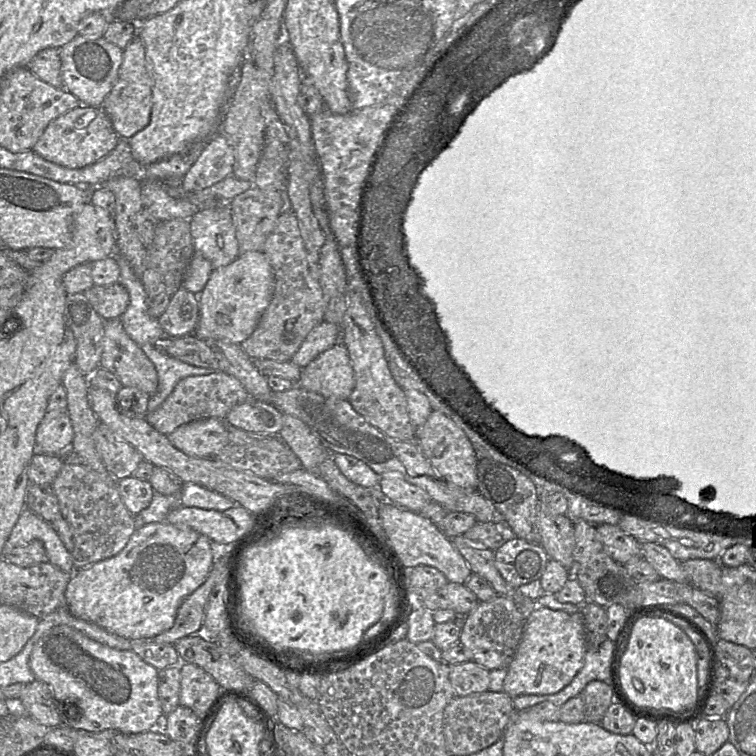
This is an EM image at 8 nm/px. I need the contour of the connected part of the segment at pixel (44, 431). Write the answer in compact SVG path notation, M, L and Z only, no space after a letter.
M68 412L47 413L36 430L37 453L60 455L71 447L73 439L74 429Z

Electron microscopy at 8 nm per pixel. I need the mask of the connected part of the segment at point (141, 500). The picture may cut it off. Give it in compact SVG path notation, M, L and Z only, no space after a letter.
M131 476L117 481L117 489L132 516L137 516L150 505L155 492L149 481Z

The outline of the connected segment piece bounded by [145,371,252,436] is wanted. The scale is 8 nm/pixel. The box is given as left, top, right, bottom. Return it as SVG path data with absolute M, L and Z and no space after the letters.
M216 371L209 375L188 376L181 379L172 393L154 411L145 415L145 420L159 433L167 436L181 425L197 420L224 419L237 404L252 398L242 384L233 376Z

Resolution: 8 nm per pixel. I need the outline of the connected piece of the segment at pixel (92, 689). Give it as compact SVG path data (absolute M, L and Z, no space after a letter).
M60 625L38 640L29 664L36 679L50 685L56 700L64 703L63 725L90 732L113 729L137 734L162 723L158 670L132 650L111 648L72 627Z

